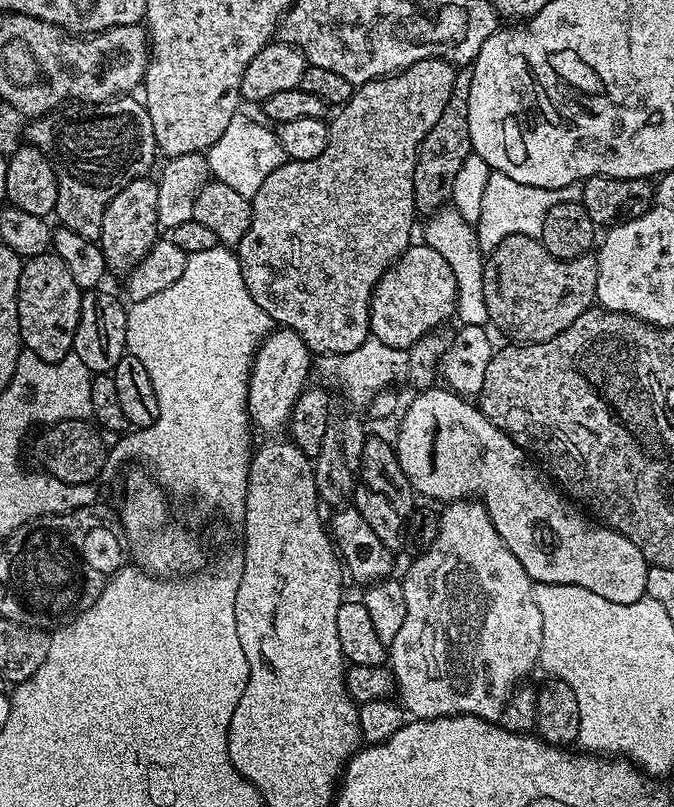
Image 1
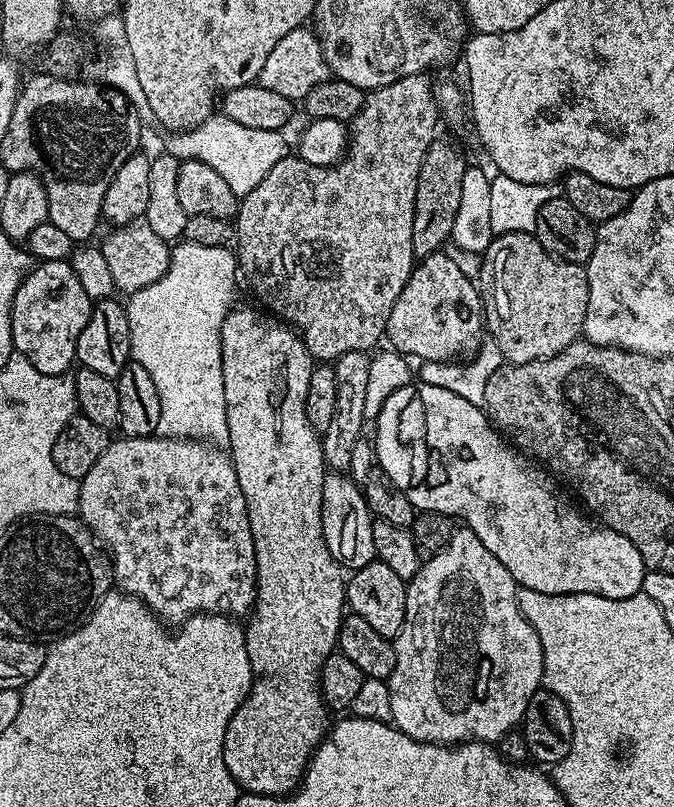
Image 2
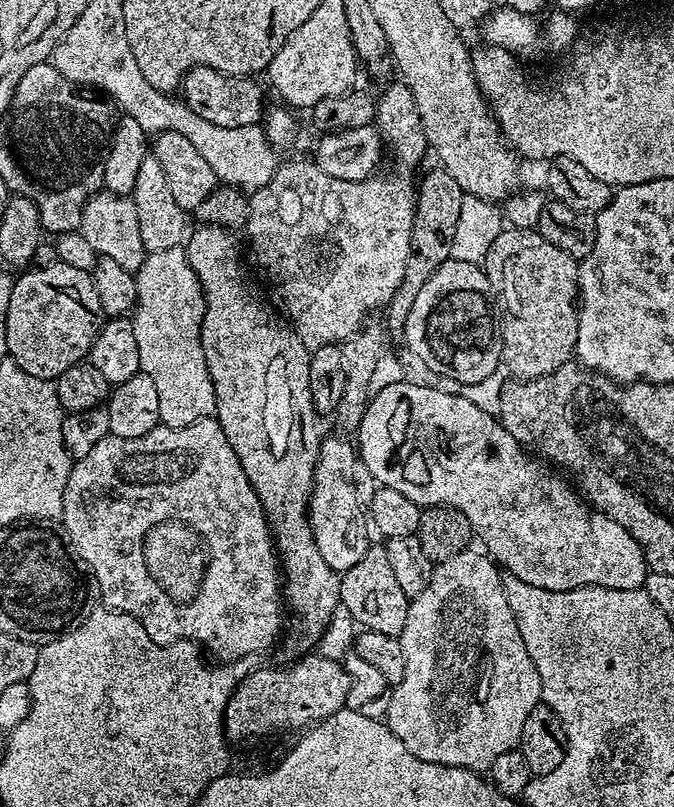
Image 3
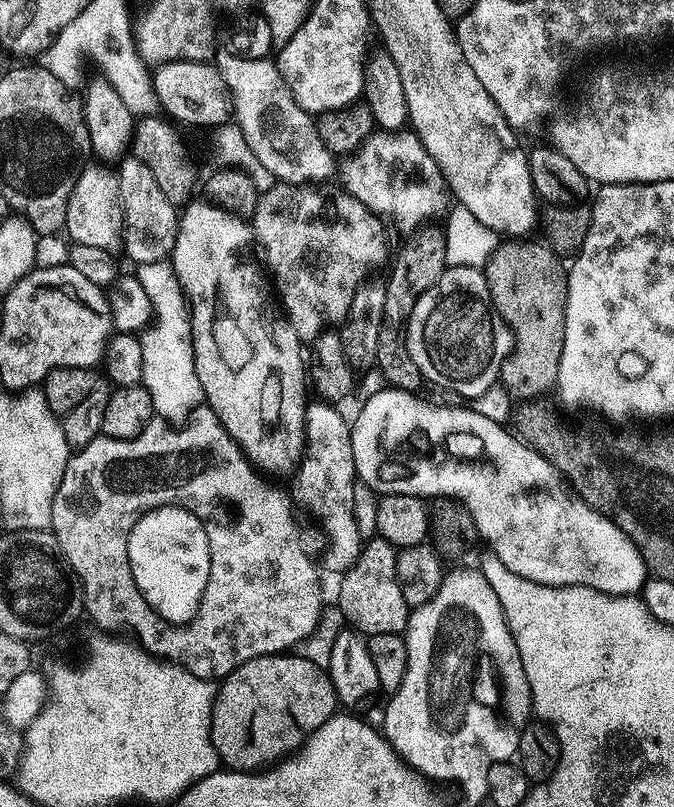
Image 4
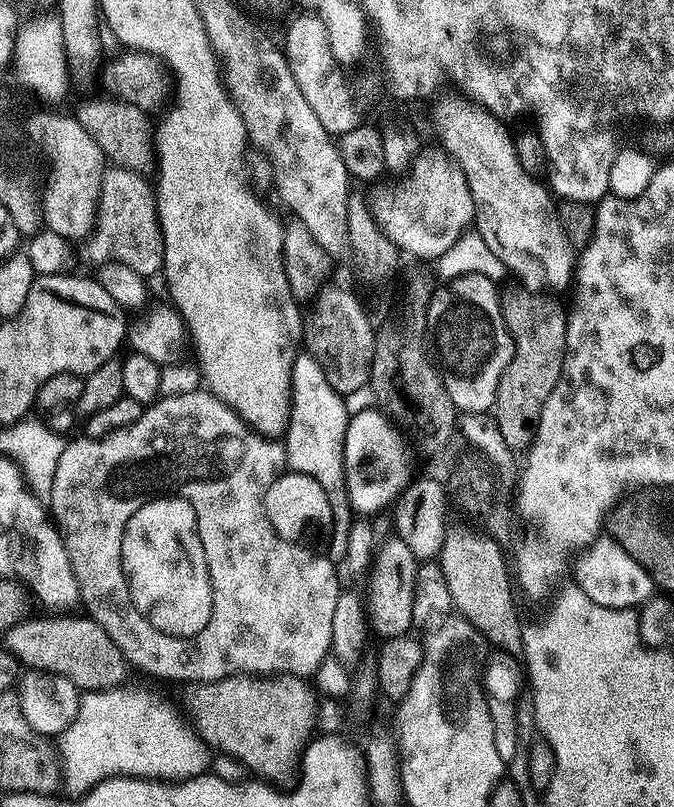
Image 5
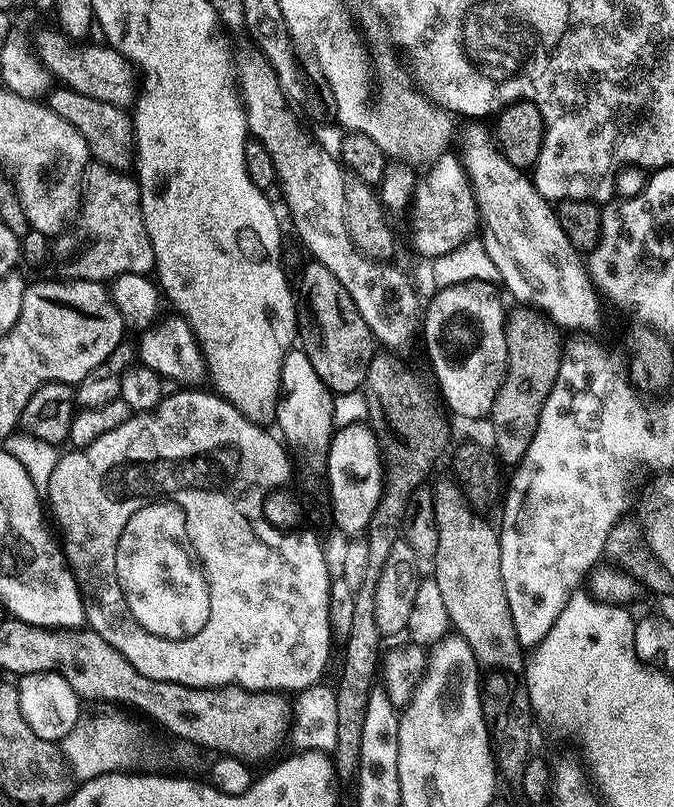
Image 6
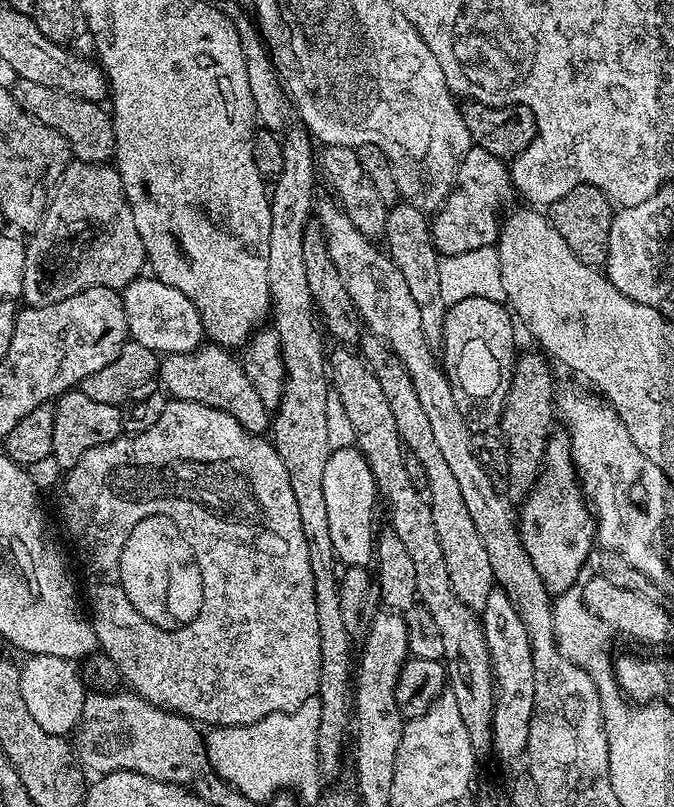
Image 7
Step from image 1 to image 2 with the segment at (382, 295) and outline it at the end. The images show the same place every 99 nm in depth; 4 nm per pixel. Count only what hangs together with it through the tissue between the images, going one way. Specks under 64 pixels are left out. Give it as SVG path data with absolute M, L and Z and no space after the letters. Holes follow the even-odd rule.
M441 250L425 256L413 267L388 318L387 343L408 358L417 356L420 362L451 361L463 357L463 352L475 353L482 341L480 289L446 253Z

